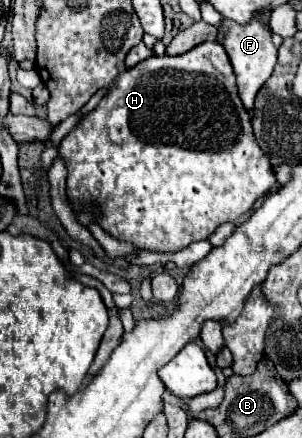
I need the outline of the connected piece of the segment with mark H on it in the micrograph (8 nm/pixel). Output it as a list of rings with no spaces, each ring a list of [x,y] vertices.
[[[205,41],[197,47],[193,47],[193,51],[187,51],[177,57],[151,55],[149,59],[145,59],[145,61],[137,63],[135,67],[127,69],[125,73],[121,73],[115,81],[115,87],[101,99],[101,103],[89,115],[85,115],[81,119],[81,123],[69,135],[65,135],[65,139],[59,145],[59,155],[63,155],[67,169],[69,169],[67,195],[79,203],[89,201],[89,199],[101,203],[103,217],[99,219],[99,225],[107,233],[111,233],[113,237],[117,237],[121,241],[133,243],[137,249],[147,249],[147,251],[157,251],[157,253],[175,253],[175,251],[185,249],[193,241],[209,239],[221,223],[235,221],[237,217],[247,213],[255,205],[255,201],[265,197],[277,183],[269,157],[261,151],[261,147],[255,139],[255,133],[251,127],[251,115],[249,115],[249,111],[245,111],[245,107],[237,95],[235,73],[229,63],[229,57],[227,57],[223,45],[217,41],[213,41],[213,43]]]

